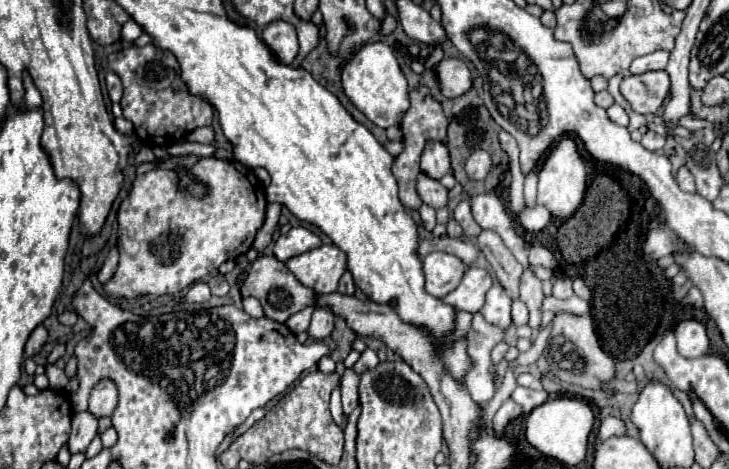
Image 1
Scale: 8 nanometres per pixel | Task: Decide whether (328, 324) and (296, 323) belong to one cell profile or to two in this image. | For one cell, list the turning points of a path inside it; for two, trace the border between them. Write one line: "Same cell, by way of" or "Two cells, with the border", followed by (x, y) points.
Two cells, with the border (307, 332), (308, 328), (310, 328), (310, 322), (312, 321), (312, 314), (316, 309), (315, 306)

